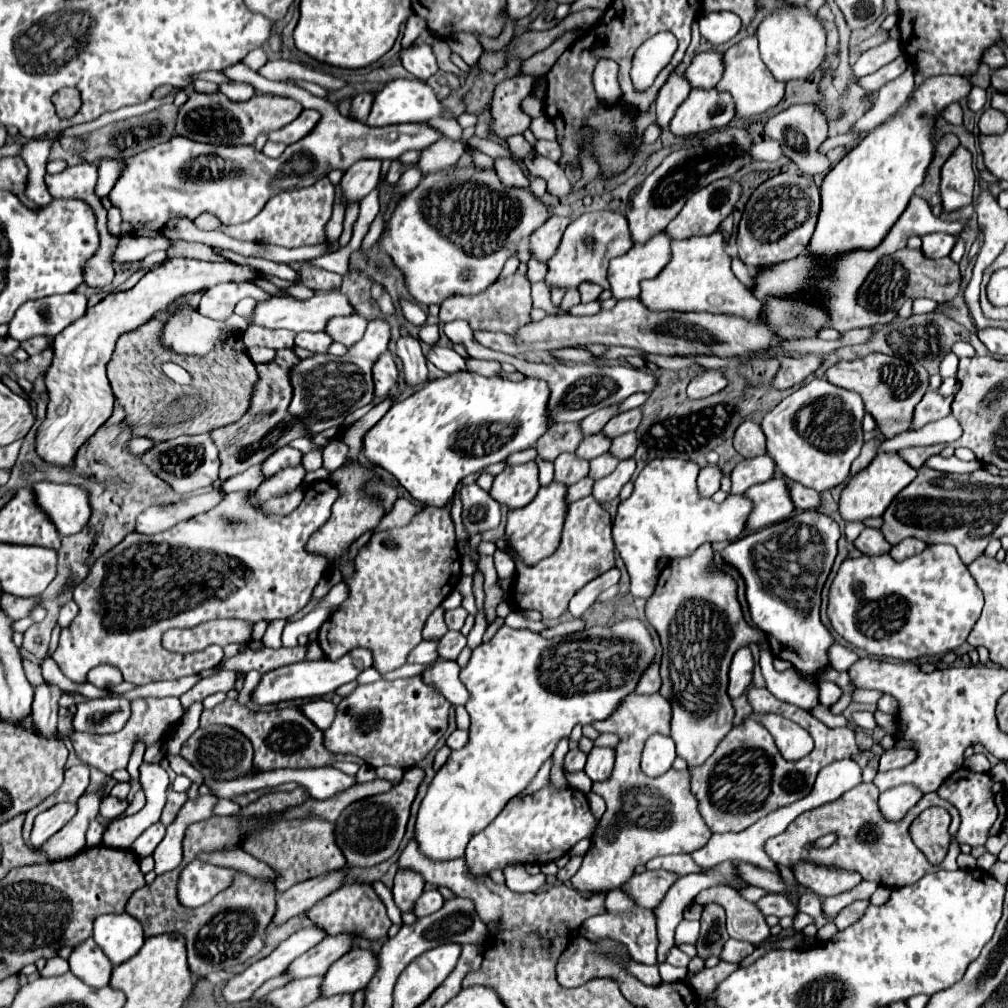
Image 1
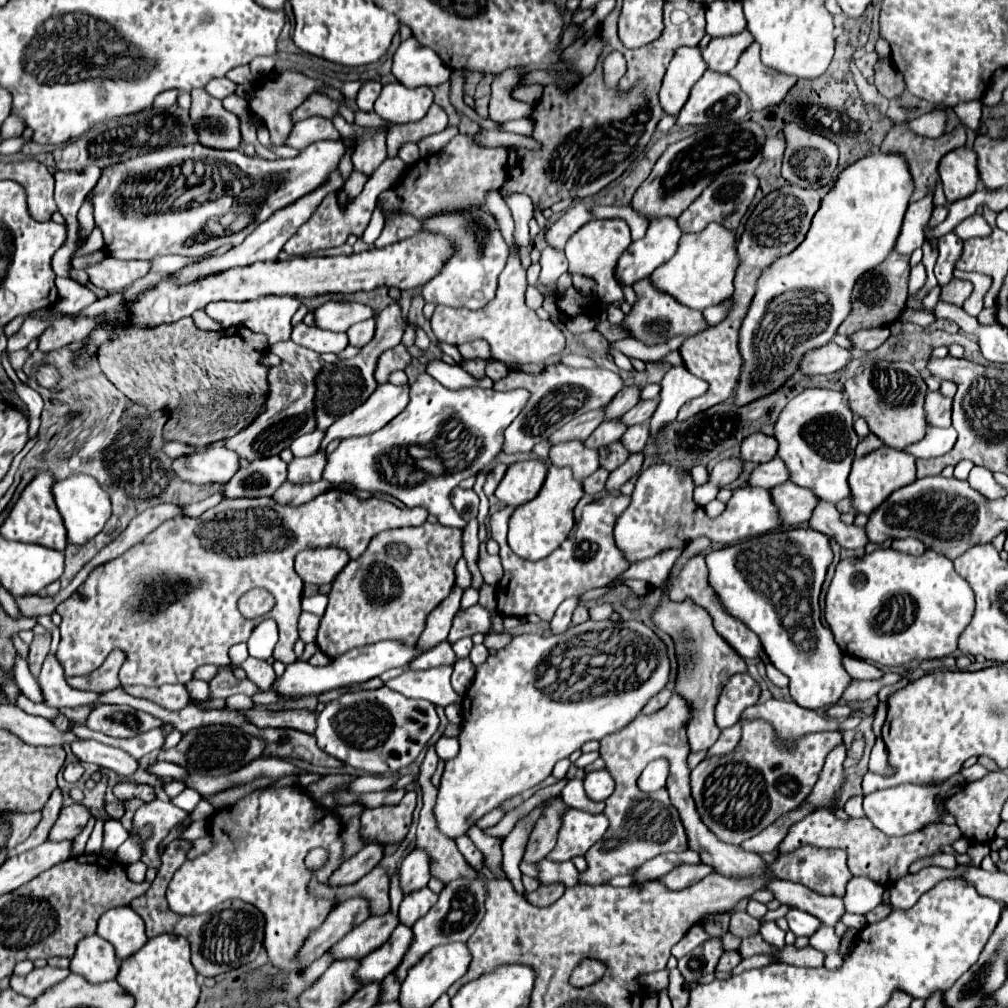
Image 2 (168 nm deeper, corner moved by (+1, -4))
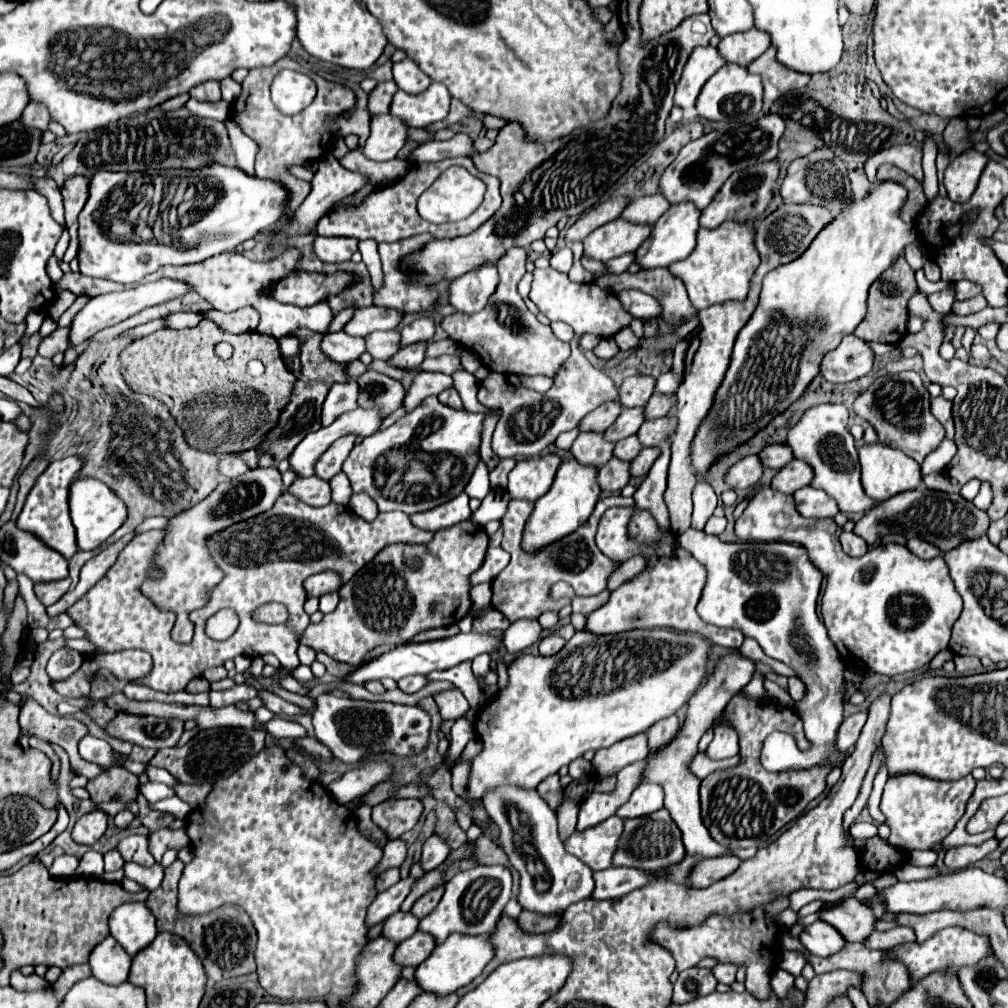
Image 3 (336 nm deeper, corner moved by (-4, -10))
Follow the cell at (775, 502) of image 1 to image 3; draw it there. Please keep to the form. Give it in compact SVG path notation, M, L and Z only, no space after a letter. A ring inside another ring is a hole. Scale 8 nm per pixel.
M805 486L799 488L793 498L799 514L805 518L835 518L835 514L839 512L835 500L831 500L831 496L827 496L823 490Z

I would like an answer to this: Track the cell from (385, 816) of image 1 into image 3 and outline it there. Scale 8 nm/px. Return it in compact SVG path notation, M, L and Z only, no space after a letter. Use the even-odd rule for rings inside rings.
M387 800L373 806L373 822L385 832L389 840L401 838L407 830L411 830L423 812L421 800Z

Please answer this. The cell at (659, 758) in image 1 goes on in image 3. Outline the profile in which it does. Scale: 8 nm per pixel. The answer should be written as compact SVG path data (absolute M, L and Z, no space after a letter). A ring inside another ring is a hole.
M639 784L633 790L629 802L617 810L617 816L627 818L627 816L651 814L651 812L663 808L663 796L665 796L665 792L659 784Z

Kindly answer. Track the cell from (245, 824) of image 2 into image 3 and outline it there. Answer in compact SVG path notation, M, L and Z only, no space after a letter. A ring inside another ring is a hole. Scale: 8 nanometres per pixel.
M277 746L263 748L231 776L217 780L207 804L187 818L187 834L195 858L179 880L177 908L181 914L209 914L223 904L241 906L257 928L257 974L267 994L283 1000L315 1000L333 986L353 986L353 962L367 944L365 912L377 896L371 868L383 850L357 830L355 814L331 800L315 780L305 780L301 768L285 758Z

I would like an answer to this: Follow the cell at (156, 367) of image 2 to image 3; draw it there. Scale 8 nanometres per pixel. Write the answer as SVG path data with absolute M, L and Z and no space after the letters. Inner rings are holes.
M201 320L193 328L161 328L123 348L119 360L127 386L163 402L183 430L187 444L203 452L225 454L255 448L277 424L295 380L283 364L277 340L259 332L227 334L209 320ZM221 340L231 342L235 348L229 360L221 360L213 352ZM253 358L265 364L265 372L259 378L247 374L247 362Z

